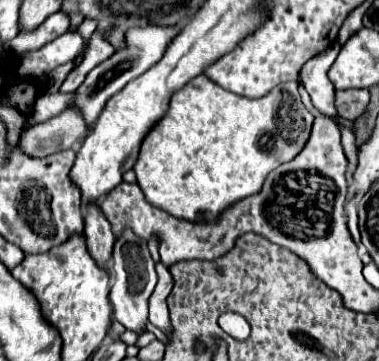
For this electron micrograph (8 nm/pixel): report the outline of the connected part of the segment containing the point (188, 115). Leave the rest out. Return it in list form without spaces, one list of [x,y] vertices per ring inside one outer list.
[[[199,75],[169,99],[169,109],[145,135],[133,171],[137,185],[147,201],[171,215],[189,221],[213,221],[217,215],[239,199],[261,191],[265,177],[285,161],[291,161],[309,139],[313,115],[305,109],[297,91],[299,83],[281,83],[259,99],[241,97],[221,89],[217,83]]]

